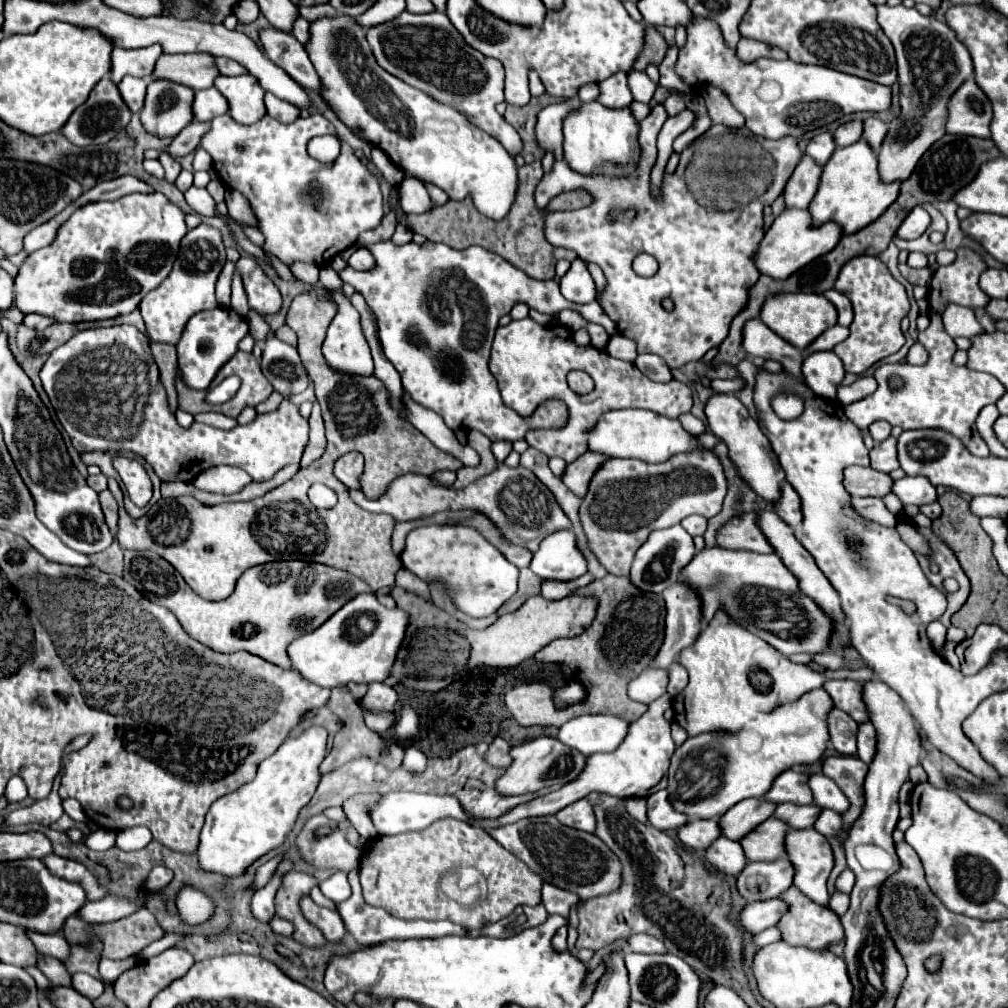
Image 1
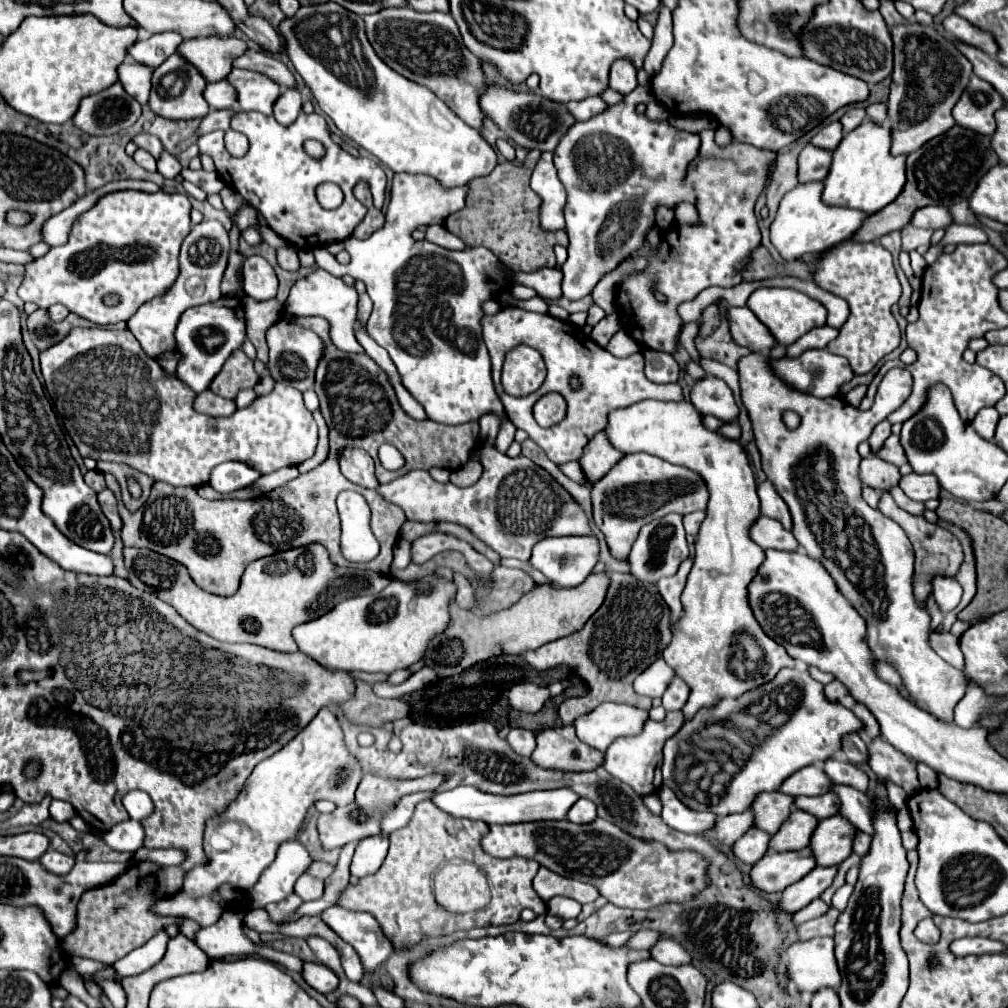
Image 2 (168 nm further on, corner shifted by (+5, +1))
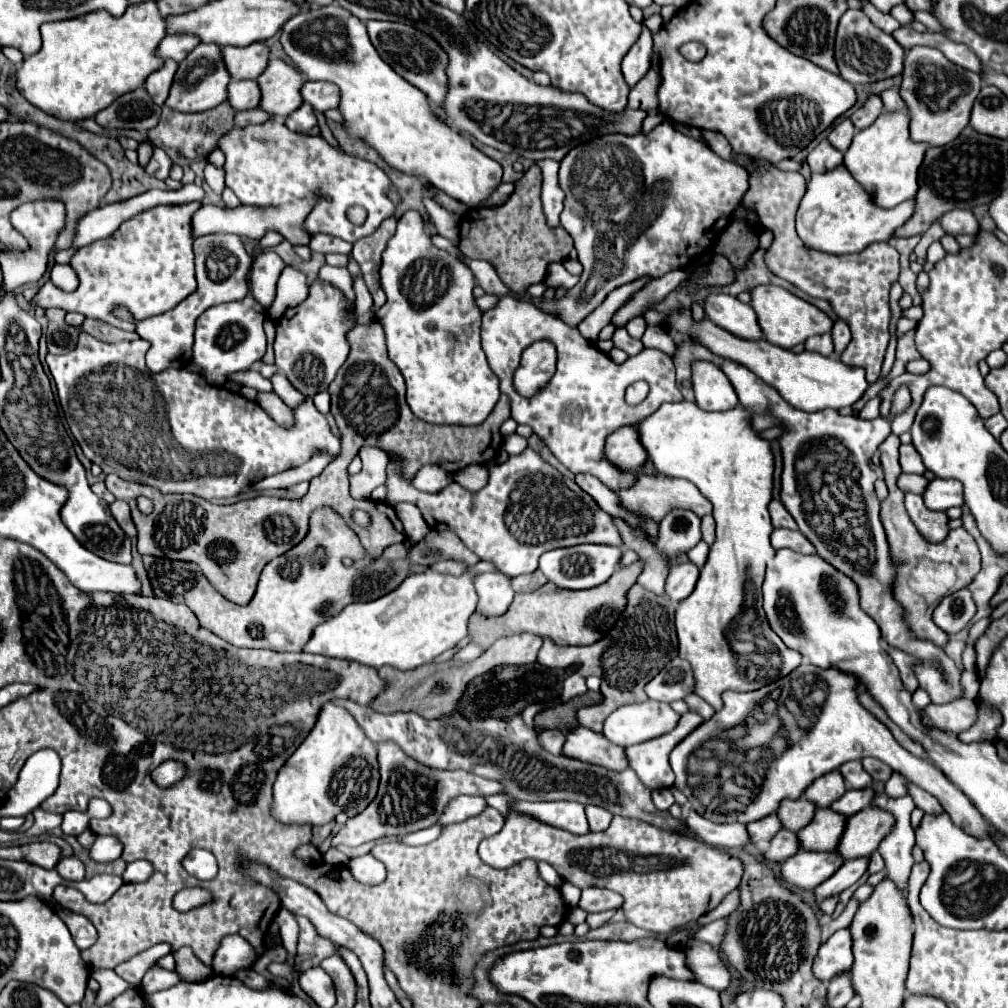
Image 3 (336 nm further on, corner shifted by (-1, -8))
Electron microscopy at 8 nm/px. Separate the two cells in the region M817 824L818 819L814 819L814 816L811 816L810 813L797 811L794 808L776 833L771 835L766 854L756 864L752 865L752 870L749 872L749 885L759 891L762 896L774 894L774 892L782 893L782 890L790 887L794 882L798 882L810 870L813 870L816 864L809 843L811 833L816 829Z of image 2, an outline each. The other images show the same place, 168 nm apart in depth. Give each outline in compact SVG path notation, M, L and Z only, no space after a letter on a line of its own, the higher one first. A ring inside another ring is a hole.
M793 809L786 821L771 835L767 851L788 852L809 847L811 833L816 829L818 819L810 813Z
M809 847L788 852L767 851L761 860L752 865L748 883L762 896L782 893L816 867Z

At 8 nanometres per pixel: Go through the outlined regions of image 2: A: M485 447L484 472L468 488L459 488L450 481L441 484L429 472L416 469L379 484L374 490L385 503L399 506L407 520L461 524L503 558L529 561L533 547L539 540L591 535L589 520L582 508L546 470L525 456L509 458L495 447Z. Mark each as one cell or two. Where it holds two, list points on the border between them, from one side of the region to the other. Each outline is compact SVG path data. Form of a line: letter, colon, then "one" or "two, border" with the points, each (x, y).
A: one

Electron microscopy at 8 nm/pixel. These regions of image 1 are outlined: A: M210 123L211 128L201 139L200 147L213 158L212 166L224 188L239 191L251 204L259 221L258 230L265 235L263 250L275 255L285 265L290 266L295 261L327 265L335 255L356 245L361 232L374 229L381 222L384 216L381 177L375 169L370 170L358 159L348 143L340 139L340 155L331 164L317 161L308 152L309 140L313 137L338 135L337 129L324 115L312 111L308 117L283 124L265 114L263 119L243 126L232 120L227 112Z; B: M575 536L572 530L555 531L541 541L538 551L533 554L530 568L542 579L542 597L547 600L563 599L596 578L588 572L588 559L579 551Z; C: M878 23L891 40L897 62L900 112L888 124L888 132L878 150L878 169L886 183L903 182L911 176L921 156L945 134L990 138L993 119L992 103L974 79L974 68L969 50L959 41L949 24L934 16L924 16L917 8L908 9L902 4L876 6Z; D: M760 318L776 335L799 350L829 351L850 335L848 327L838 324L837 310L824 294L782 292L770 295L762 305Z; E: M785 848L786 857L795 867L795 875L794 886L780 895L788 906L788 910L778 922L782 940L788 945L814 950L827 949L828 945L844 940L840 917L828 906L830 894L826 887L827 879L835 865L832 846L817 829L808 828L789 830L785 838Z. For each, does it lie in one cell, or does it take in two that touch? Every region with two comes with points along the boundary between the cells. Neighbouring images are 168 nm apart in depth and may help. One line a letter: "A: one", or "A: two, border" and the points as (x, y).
A: one
B: two, border (587, 572), (568, 581), (551, 578), (542, 580)
C: two, border (973, 76), (966, 80), (947, 102), (946, 133)
D: two, border (837, 324), (835, 323), (827, 328), (808, 347)
E: two, border (793, 886), (815, 902), (827, 906)

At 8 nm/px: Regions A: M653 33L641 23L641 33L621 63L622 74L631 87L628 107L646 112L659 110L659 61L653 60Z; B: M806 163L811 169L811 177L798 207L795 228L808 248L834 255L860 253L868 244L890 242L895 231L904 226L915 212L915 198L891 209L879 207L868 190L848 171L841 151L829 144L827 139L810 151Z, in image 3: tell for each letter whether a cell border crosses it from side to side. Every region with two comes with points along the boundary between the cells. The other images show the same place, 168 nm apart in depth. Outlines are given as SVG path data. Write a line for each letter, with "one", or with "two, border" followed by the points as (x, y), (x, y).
A: two, border (652, 59), (646, 73), (631, 88)
B: two, border (842, 162), (826, 172), (811, 173)

